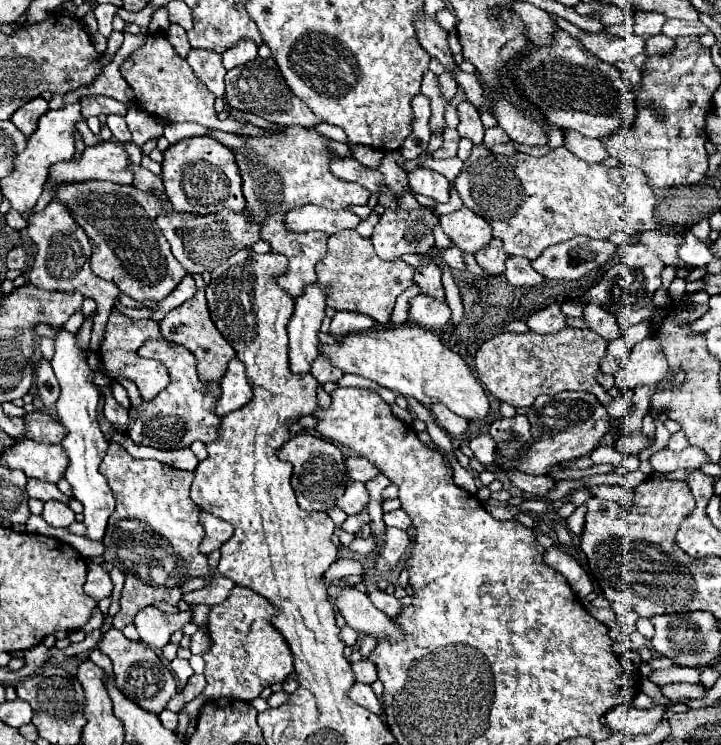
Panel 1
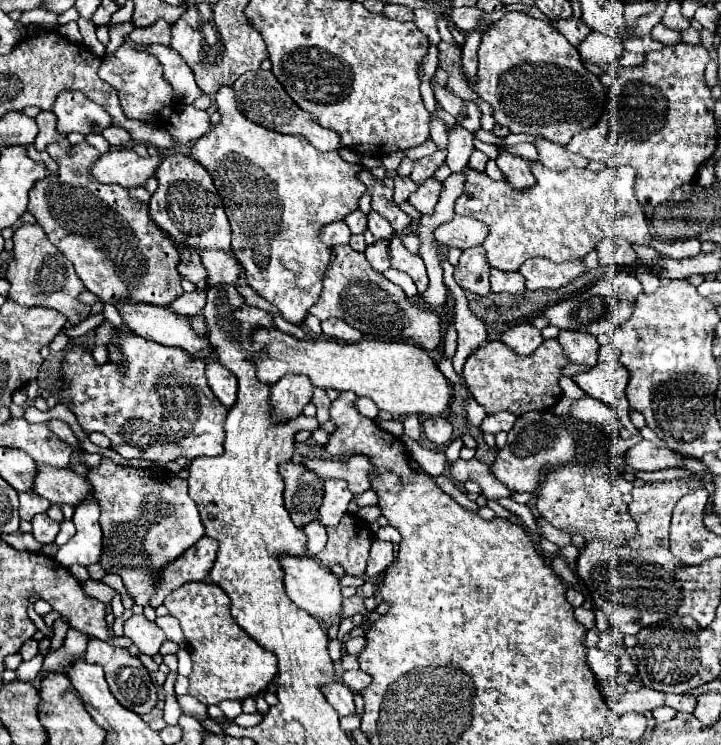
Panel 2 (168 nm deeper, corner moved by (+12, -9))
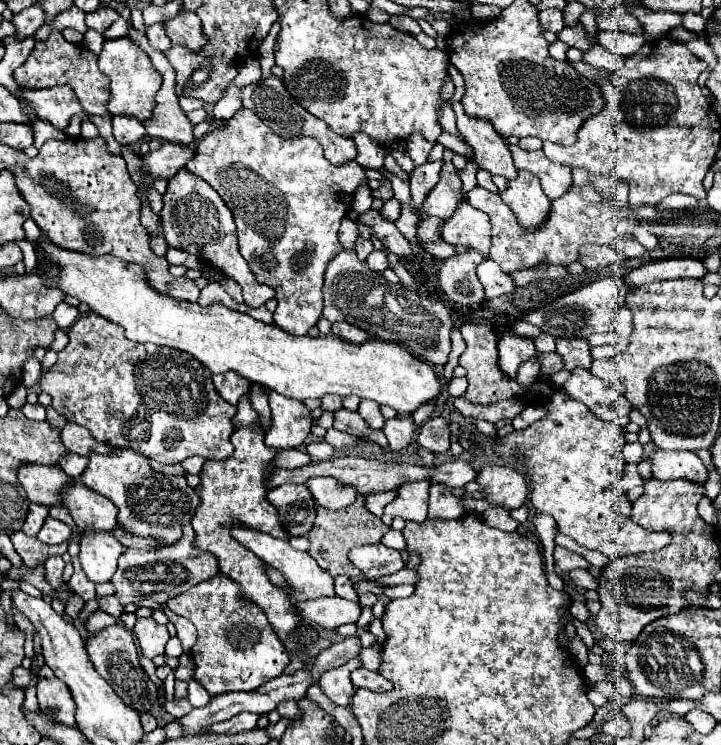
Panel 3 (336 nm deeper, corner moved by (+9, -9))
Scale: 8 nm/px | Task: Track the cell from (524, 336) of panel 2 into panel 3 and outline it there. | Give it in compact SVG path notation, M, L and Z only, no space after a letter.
M507 333L505 337L501 337L501 341L497 343L499 349L499 369L509 377L515 379L517 369L523 361L531 359L531 355L535 355L535 343L533 339L525 339L525 337L517 337Z

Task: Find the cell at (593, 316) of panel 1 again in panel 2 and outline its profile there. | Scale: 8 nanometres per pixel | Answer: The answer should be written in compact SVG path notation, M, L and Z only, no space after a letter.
M562 329L558 339L560 339L560 345L564 347L564 353L568 355L570 361L580 363L580 365L588 365L588 367L596 365L600 343L596 341L594 335Z

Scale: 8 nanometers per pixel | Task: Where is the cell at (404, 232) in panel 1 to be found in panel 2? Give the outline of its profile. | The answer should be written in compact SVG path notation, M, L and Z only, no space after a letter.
M378 239L372 245L368 245L366 251L364 251L364 255L370 261L372 269L376 269L380 273L390 267L390 251L388 251L388 245L390 245L390 239Z

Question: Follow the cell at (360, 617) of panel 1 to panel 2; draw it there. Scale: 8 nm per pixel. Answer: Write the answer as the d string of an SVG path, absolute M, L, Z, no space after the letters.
M282 557L282 569L286 573L284 583L286 583L286 593L288 597L304 611L308 611L312 617L318 617L326 627L332 625L340 625L342 617L342 593L340 593L340 583L338 577L334 577L330 573L330 569L322 567L320 563L316 563L312 557Z

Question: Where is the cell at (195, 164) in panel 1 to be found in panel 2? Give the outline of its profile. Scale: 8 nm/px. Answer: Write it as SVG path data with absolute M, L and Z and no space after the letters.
M176 153L166 155L156 169L158 189L152 195L148 207L152 221L164 229L176 243L184 243L188 247L198 249L230 249L230 223L224 213L224 205L218 197L214 181L210 173L196 163L192 157Z

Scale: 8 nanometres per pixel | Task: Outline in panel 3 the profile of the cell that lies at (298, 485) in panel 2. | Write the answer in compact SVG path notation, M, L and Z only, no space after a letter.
M281 485L279 489L267 491L265 497L277 509L279 521L291 537L301 537L311 531L313 521L315 521L315 501L311 501L311 493L307 493L305 485Z

